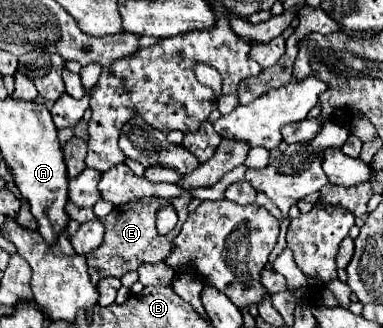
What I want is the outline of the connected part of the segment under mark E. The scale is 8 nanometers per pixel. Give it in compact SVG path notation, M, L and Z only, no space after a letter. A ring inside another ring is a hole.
M144 197L144 201L132 201L114 207L106 219L104 219L104 241L100 247L86 254L88 273L93 285L98 285L104 277L122 278L128 271L136 271L144 263L160 263L170 253L170 239L168 235L162 237L154 223L156 223L156 211L164 205L162 197Z

